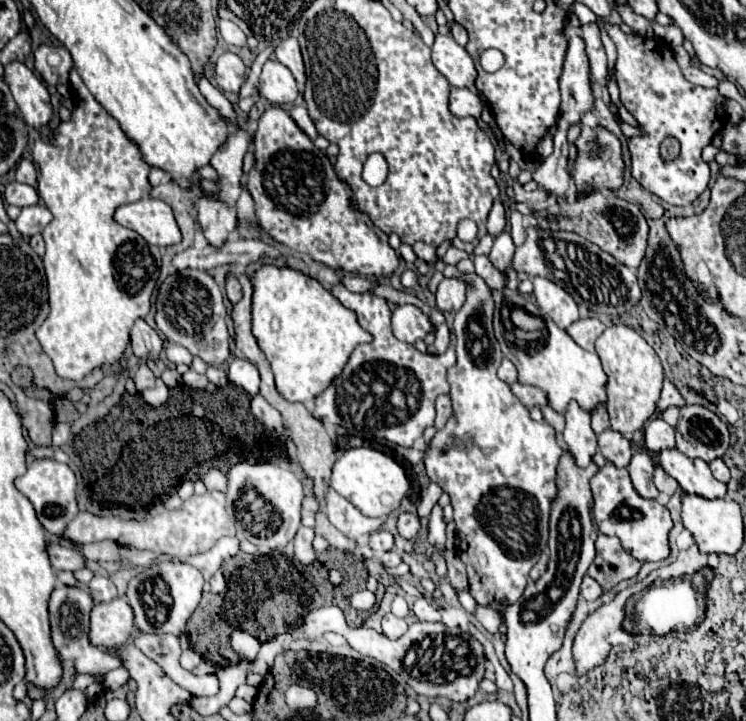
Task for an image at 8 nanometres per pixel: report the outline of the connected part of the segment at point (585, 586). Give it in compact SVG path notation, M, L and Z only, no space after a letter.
M589 575L583 577L583 583L581 583L581 595L587 599L587 601L595 601L597 597L601 597L601 585L597 581L593 581Z

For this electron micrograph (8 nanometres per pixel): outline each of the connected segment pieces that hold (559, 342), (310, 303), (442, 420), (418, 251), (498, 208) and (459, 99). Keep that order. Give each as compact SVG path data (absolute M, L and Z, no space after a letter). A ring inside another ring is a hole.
M497 315L495 317L495 335L501 343L503 355L517 367L521 383L537 385L539 389L543 389L547 393L549 405L557 413L565 413L565 409L569 405L569 399L575 399L585 411L593 411L593 407L599 401L607 399L607 393L605 393L607 377L605 377L605 371L601 367L601 361L599 361L597 353L589 353L589 351L581 349L567 335L567 331L553 325L553 321L549 321L549 317L543 317L543 321L547 325L545 341L543 343L539 343L539 341L527 343L527 341L517 339L513 333L509 333L503 319Z
M265 265L253 277L253 333L261 351L267 355L271 369L275 373L275 387L287 401L313 401L319 393L323 393L331 381L343 371L349 355L359 343L369 343L371 333L365 331L355 311L347 309L337 301L319 281L295 271L295 269L279 269Z
M449 395L437 397L437 417L435 417L435 427L437 427L437 429L443 429L445 423L447 423L447 419L451 417L451 413L453 413L453 409L451 409L451 399L449 399Z
M413 243L413 251L415 251L415 255L419 257L419 259L423 259L423 261L427 261L427 263L435 263L437 261L437 255L435 255L435 247L431 247L431 245L425 245L425 243Z
M497 199L497 201L493 203L491 213L489 213L489 219L487 219L487 233L499 235L503 229L505 229L505 207L503 207L503 203Z
M453 87L451 93L449 93L449 109L455 117L475 117L479 119L481 111L483 111L483 103L479 99L477 93L469 91L469 89L459 89L459 87Z

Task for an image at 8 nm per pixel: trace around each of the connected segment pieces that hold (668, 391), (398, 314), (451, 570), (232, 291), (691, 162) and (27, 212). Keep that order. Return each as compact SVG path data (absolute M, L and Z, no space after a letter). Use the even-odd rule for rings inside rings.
M665 379L665 381L663 381L661 399L659 399L659 403L657 403L657 409L659 409L659 411L665 411L665 409L671 407L671 405L681 407L681 405L685 405L685 399L683 399L681 393L677 391L677 387L675 387L669 379Z
M397 305L391 313L391 329L397 339L415 343L417 339L425 339L431 331L431 323L429 317L415 305Z
M445 551L445 561L447 561L447 577L453 591L455 593L467 591L469 587L467 573L465 573L465 565L461 565L461 559L457 557L457 551Z
M227 275L227 287L225 287L225 291L227 291L227 297L229 297L229 301L235 305L239 299L241 299L241 285L239 285L239 281L237 281L237 277L233 277L233 275Z
M611 25L607 33L617 47L615 69L621 101L647 133L645 137L628 138L633 177L647 191L671 205L691 205L709 183L709 165L701 159L701 149L709 145L717 129L723 127L723 119L727 117L725 97L717 89L705 89L689 83L667 43L627 35L619 29L619 25ZM665 137L677 137L681 141L680 155L673 161L661 159L660 145Z
M31 205L31 207L21 209L21 215L17 217L15 225L21 235L31 237L35 233L41 233L51 219L53 219L53 215L45 205Z

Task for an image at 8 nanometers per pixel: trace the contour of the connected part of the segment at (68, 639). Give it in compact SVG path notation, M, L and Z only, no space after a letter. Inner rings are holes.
M55 587L51 599L49 599L49 623L51 623L51 641L59 653L61 659L67 659L73 663L77 673L83 675L99 675L105 677L111 669L117 669L121 661L115 657L109 657L105 653L105 647L93 647L89 641L89 613L93 607L91 595L81 587Z

